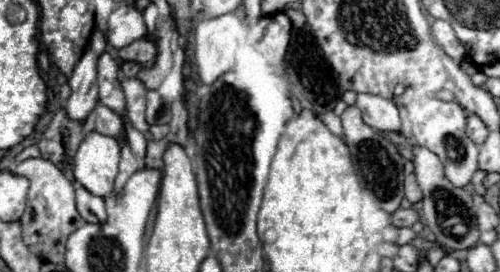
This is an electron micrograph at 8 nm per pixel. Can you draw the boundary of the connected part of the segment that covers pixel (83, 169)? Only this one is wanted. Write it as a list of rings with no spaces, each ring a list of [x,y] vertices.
[[[91,131],[79,145],[73,175],[91,193],[107,197],[113,191],[117,165],[119,165],[119,141],[115,137]]]

